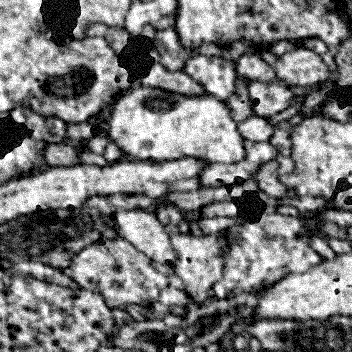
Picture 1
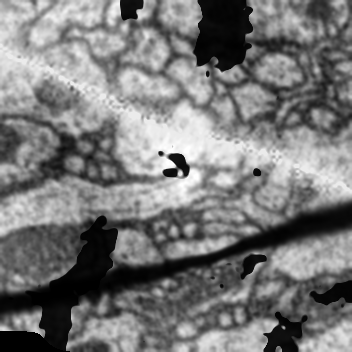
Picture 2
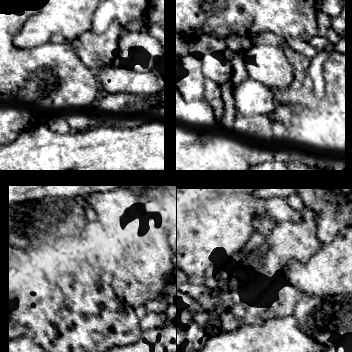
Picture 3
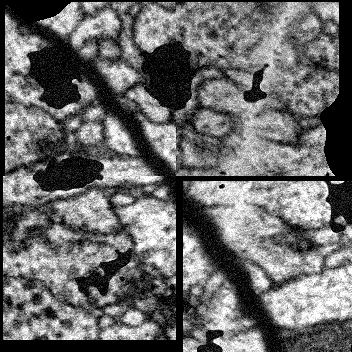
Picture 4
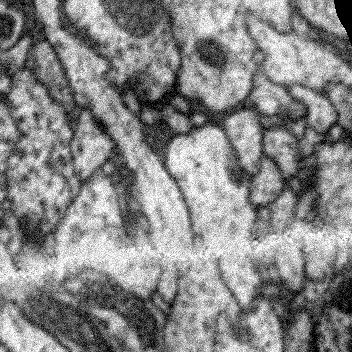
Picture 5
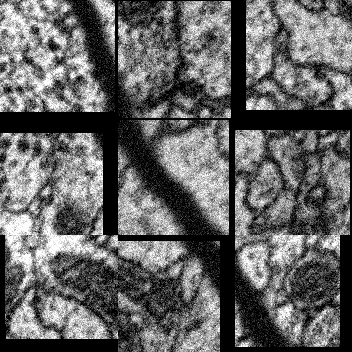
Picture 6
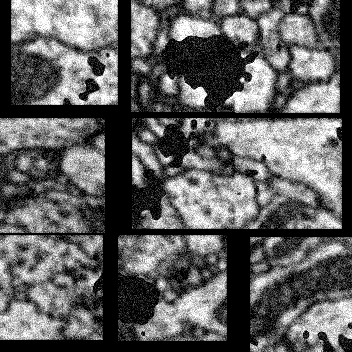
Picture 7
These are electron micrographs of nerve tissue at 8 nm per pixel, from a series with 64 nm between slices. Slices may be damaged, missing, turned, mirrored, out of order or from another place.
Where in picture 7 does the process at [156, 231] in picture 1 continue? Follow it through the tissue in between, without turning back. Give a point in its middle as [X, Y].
[93, 174]

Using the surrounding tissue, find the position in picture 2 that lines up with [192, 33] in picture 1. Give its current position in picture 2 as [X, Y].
[166, 32]

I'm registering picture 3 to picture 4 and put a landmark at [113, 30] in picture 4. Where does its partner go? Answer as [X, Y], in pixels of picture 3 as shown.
[141, 4]

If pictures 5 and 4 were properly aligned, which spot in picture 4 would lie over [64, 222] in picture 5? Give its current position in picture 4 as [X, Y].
[149, 255]

